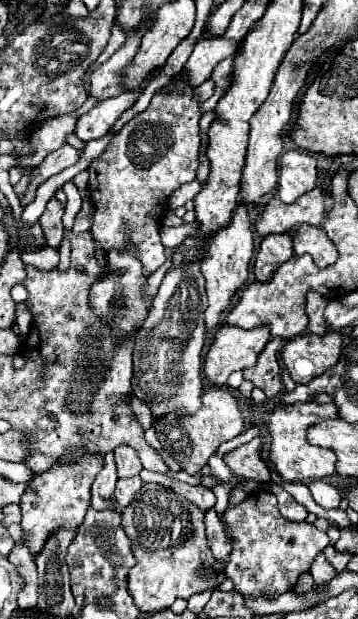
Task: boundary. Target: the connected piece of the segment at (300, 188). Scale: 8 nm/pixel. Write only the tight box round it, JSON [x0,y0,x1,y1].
[277,150,317,204]

